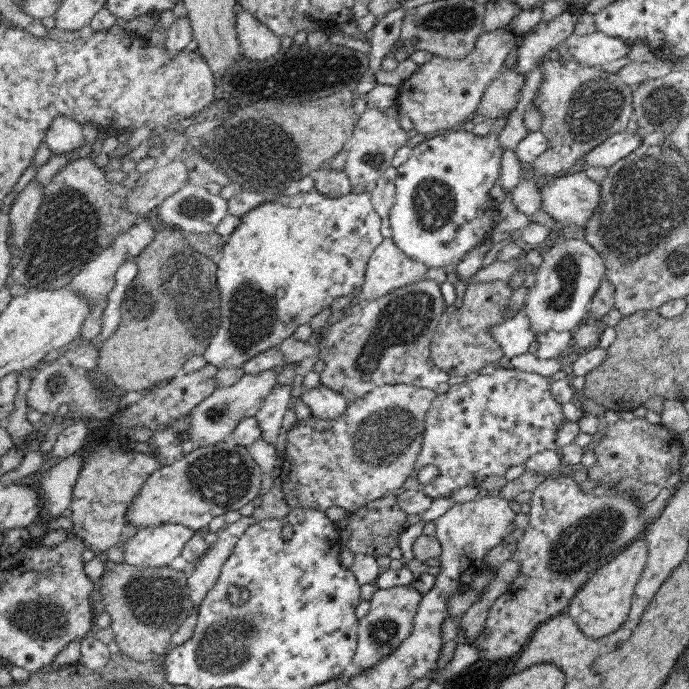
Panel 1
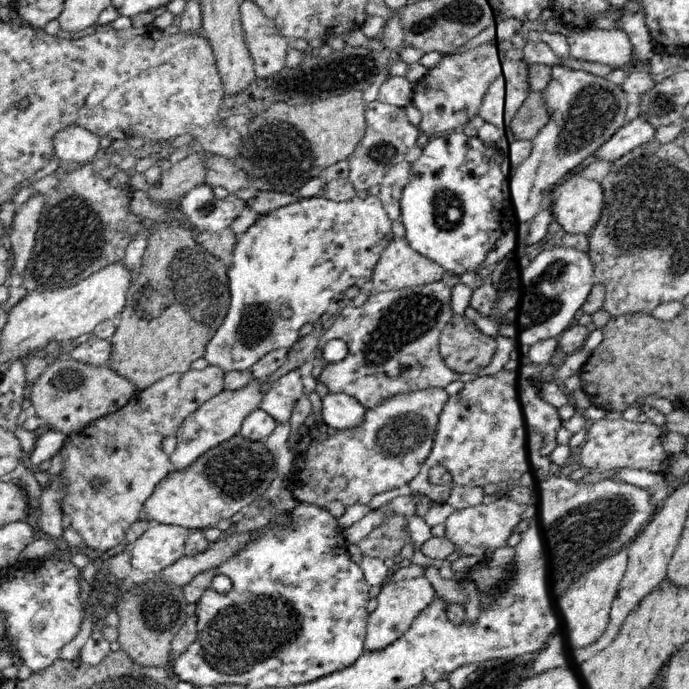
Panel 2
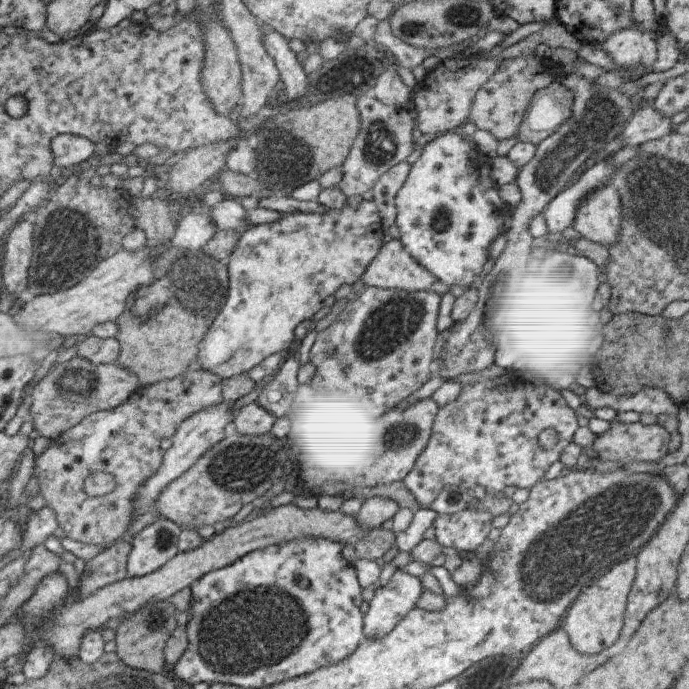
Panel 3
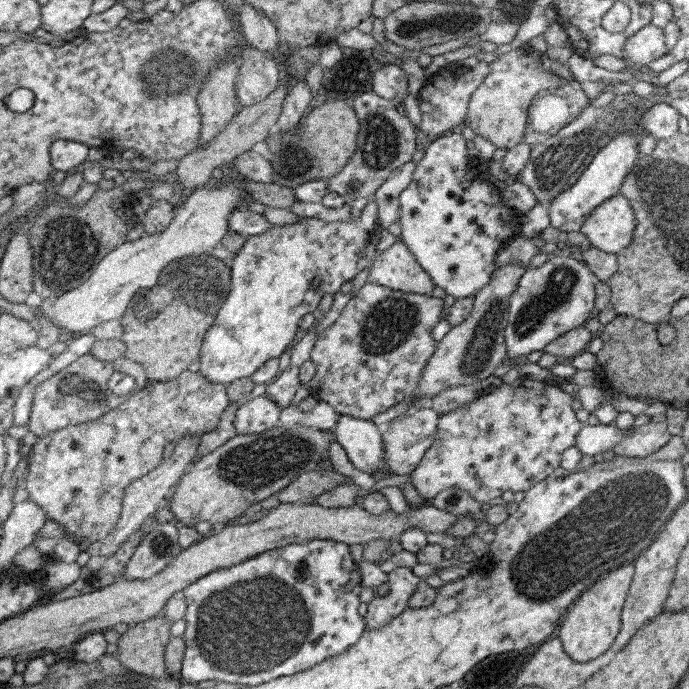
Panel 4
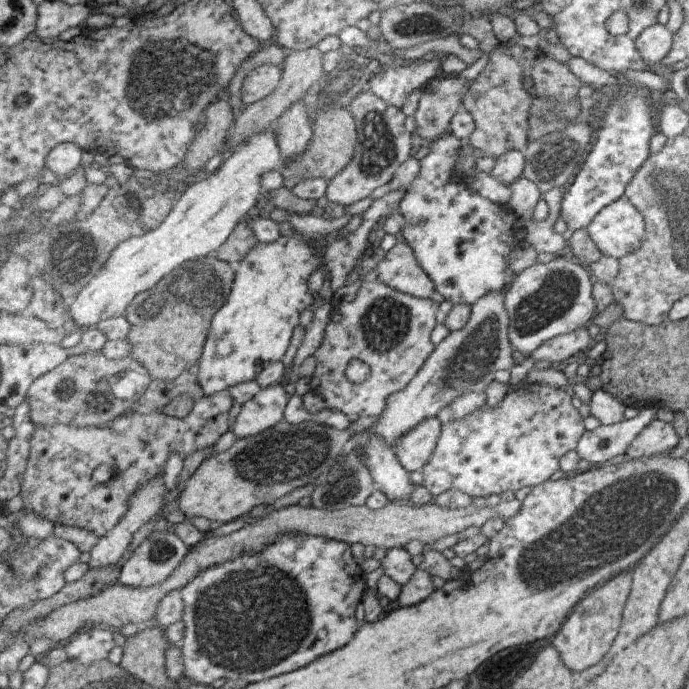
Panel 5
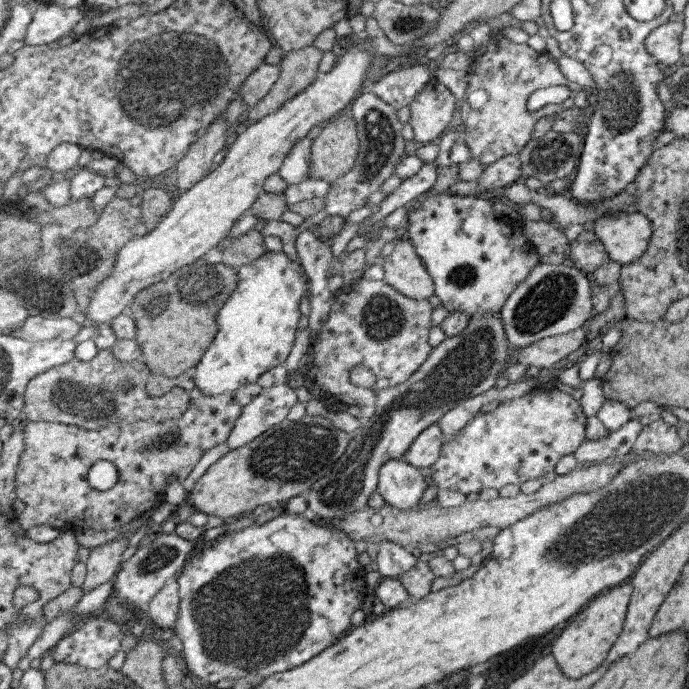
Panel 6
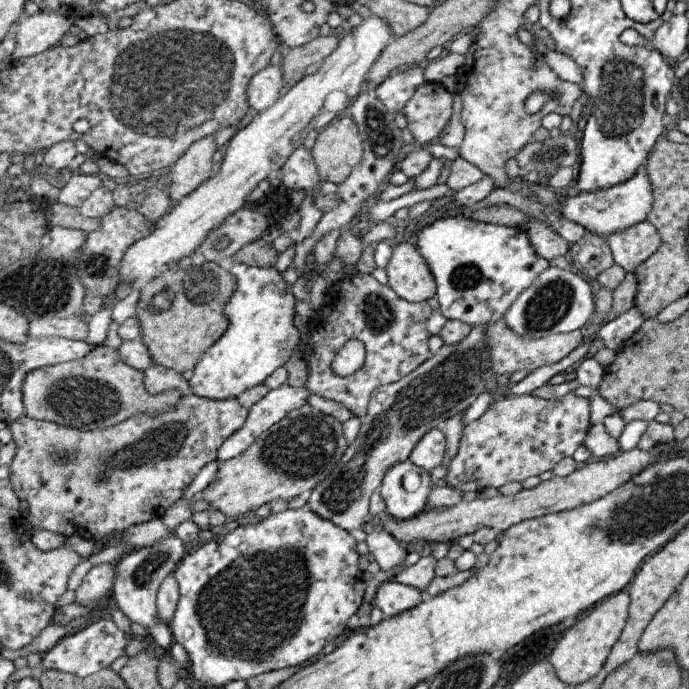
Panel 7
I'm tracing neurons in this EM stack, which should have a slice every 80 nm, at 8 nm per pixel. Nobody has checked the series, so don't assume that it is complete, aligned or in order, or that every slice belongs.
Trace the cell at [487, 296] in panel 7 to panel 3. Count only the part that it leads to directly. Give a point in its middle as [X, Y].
[447, 213]

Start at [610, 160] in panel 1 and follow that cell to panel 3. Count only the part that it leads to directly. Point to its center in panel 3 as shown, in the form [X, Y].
[646, 125]

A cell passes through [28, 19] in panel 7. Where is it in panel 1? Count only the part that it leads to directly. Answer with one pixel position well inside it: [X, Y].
[88, 1]

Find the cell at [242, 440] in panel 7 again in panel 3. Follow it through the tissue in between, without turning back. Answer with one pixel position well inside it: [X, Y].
[253, 420]

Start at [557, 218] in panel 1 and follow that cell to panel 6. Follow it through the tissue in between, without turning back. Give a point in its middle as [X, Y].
[625, 236]

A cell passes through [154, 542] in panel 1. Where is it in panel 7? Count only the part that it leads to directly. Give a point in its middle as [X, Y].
[136, 592]

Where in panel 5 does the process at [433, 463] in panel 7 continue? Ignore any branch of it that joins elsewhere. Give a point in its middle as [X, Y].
[414, 449]

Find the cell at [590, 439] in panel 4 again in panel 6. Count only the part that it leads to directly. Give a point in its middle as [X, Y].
[618, 442]

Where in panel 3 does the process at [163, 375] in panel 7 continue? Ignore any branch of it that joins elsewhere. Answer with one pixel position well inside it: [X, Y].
[125, 441]

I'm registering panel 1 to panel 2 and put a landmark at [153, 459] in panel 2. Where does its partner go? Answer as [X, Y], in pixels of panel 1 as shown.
[149, 460]

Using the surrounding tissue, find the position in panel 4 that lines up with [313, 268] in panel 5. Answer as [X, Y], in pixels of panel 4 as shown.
[313, 268]

